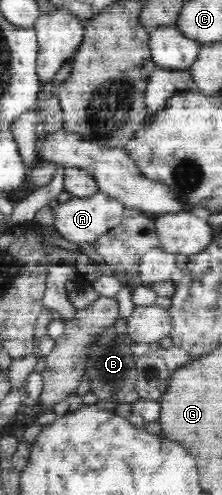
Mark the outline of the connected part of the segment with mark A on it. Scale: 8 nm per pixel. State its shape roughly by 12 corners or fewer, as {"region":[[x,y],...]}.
{"region":[[99,191],[55,209],[53,227],[77,245],[121,224],[127,208]]}

